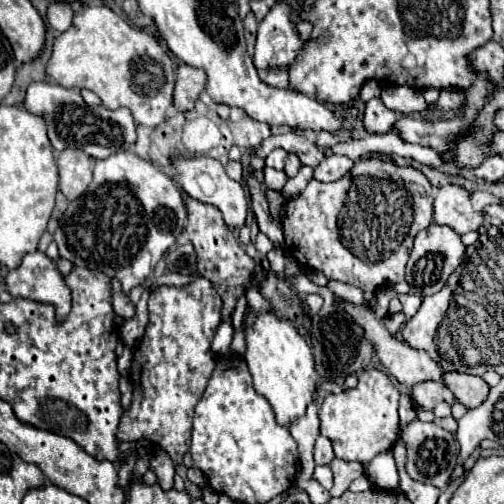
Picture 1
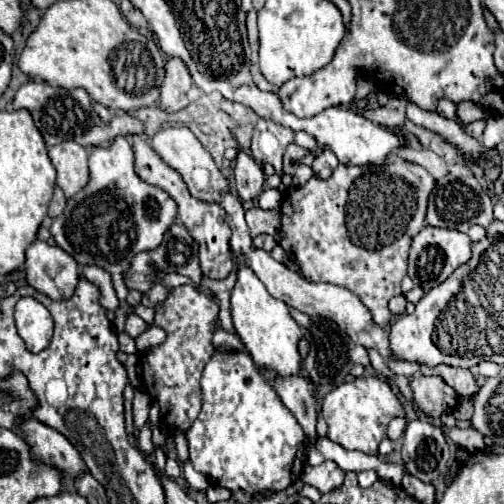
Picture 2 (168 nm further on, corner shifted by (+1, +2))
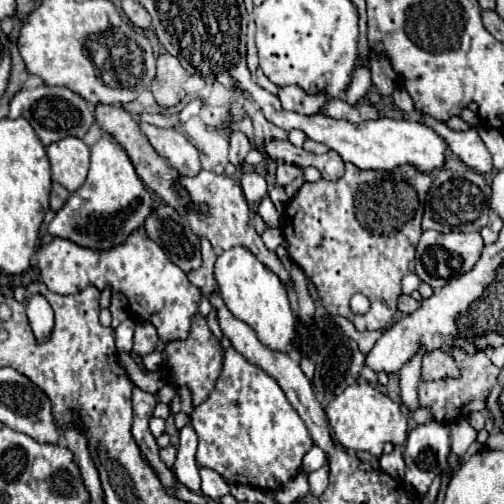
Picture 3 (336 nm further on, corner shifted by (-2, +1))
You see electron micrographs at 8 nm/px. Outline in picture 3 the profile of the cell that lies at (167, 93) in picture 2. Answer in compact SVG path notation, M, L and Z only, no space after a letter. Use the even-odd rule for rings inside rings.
M165 53L157 59L157 77L153 81L153 95L159 107L169 109L175 107L177 103L181 103L181 99L185 97L183 93L183 83L189 79L187 71L181 67L179 59Z

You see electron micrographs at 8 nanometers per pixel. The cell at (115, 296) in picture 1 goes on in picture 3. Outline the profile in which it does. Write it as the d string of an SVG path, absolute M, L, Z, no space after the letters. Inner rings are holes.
M139 323L135 327L133 353L137 353L137 355L151 353L157 347L157 341L159 341L159 335L157 335L155 327L151 327L151 323Z

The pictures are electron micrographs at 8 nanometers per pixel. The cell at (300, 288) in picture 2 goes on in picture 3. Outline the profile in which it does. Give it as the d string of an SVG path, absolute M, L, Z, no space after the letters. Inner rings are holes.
M201 171L195 177L181 177L179 185L189 191L191 203L207 203L209 205L209 211L203 213L203 215L195 215L195 213L187 215L187 221L189 221L191 229L199 237L207 237L213 247L221 247L223 251L229 251L231 247L247 247L269 271L273 271L281 279L285 289L293 289L293 279L291 279L289 271L283 267L283 263L277 257L277 253L269 251L263 245L261 237L257 235L255 227L251 225L251 221L249 221L249 207L247 207L245 195L241 191L241 185L235 179L231 179L227 175L217 175L213 171Z

